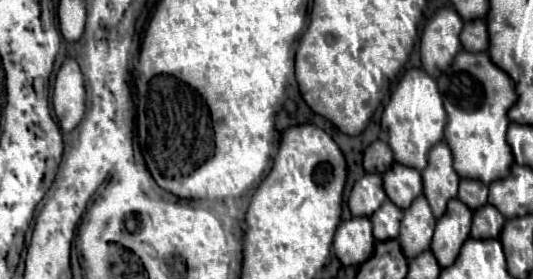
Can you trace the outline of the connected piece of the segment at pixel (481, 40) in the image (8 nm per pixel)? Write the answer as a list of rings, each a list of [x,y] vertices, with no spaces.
[[[483,19],[465,21],[465,27],[461,31],[461,45],[465,51],[487,51],[489,35]]]

